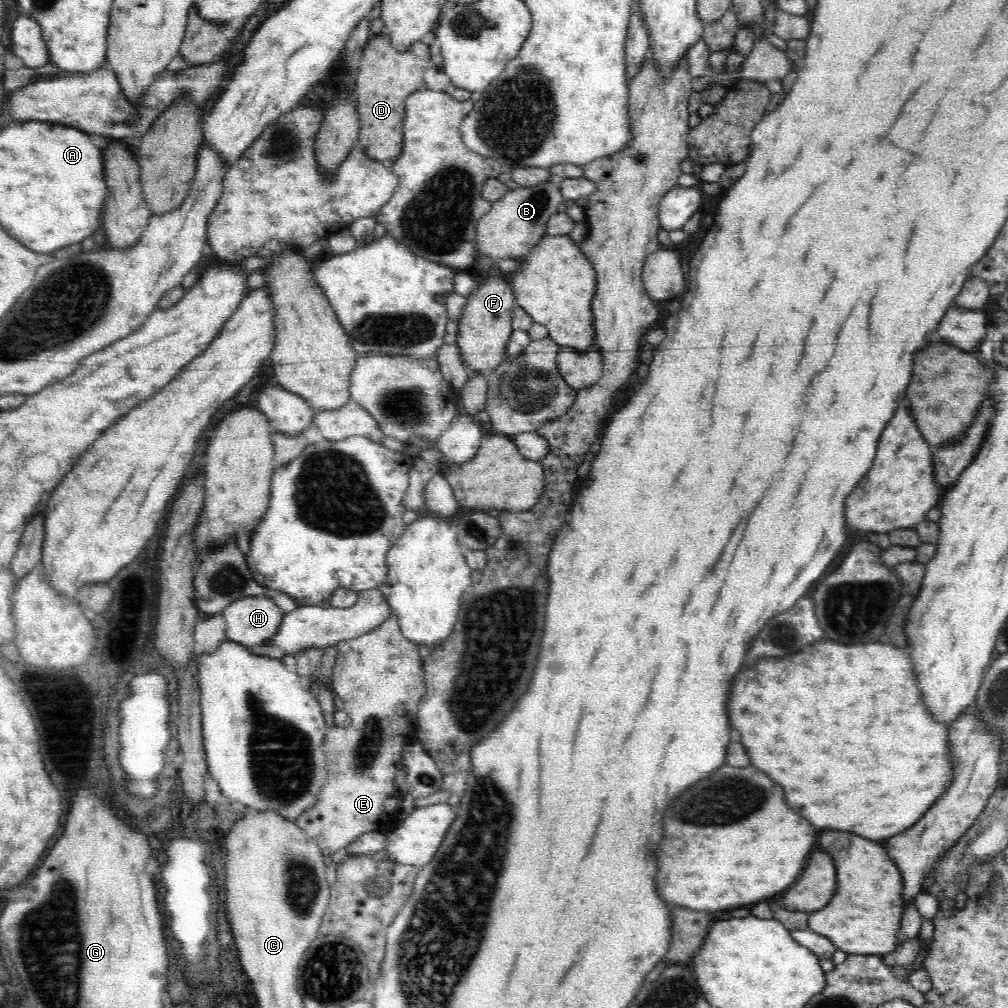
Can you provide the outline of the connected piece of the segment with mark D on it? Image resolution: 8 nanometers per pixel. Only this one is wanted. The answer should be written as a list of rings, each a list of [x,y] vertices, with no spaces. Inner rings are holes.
[[[380,33],[367,42],[354,79],[354,93],[360,123],[359,143],[356,145],[368,158],[390,165],[400,156],[405,102],[413,92],[426,88],[423,74],[430,63],[429,47],[421,41],[414,42],[404,53],[396,51],[385,34]]]

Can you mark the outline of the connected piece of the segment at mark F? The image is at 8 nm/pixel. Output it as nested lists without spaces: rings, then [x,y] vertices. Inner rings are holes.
[[[498,274],[486,277],[483,283],[466,298],[466,308],[458,320],[455,344],[460,349],[463,364],[470,368],[473,374],[494,371],[502,364],[504,357],[507,357],[506,346],[513,333],[512,320],[515,307],[511,286]]]

